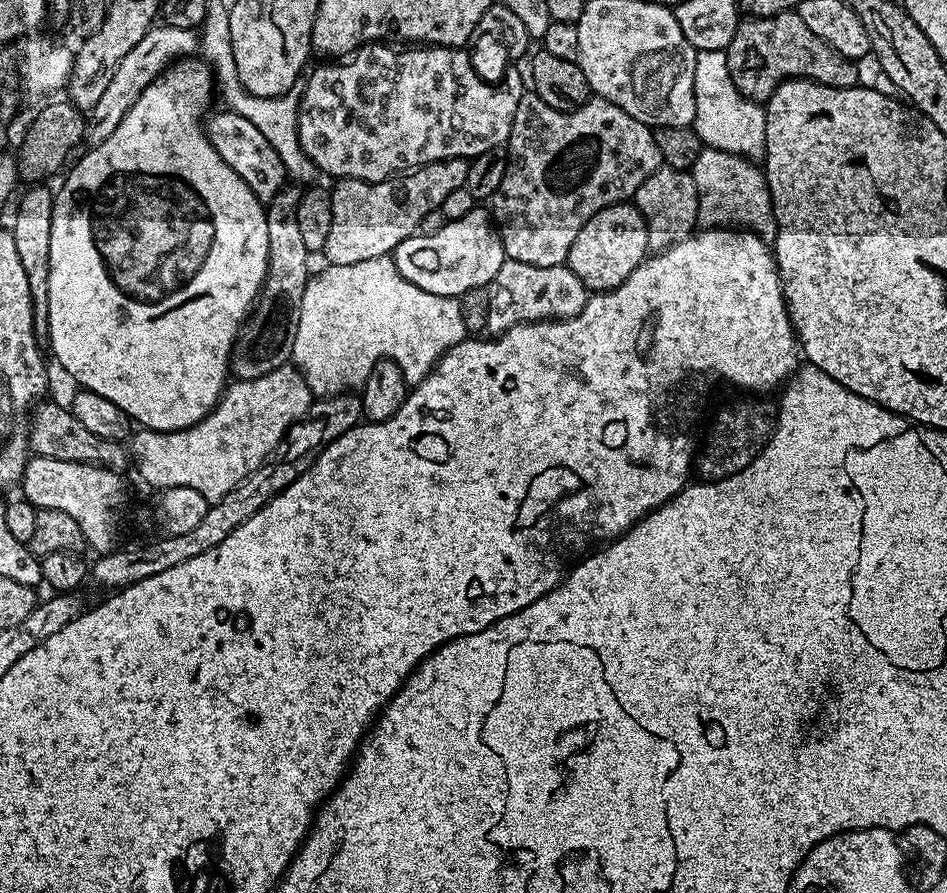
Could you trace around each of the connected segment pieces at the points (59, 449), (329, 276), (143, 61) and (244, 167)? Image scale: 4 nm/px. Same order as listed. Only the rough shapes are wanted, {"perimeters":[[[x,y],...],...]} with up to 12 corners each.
{"perimeters":[[[67,407],[31,409],[28,447],[42,458],[123,473],[130,452],[100,440]],[[391,255],[309,279],[291,363],[316,398],[379,360],[421,384],[466,333],[459,299]],[[153,26],[90,109],[83,147],[102,146],[142,90],[191,57],[193,29]],[[236,112],[207,117],[208,140],[261,202],[286,184],[278,152]]]}

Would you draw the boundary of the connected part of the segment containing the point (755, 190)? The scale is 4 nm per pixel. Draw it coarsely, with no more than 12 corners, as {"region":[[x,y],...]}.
{"region":[[701,147],[697,221],[775,241],[768,179],[753,161]]}

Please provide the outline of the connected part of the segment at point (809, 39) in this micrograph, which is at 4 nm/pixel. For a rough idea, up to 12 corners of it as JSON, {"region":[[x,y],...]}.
{"region":[[794,10],[741,19],[734,86],[767,101],[784,80],[861,83]]}

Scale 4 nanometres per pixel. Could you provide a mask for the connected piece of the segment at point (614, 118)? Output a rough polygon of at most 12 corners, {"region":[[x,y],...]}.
{"region":[[525,91],[490,215],[505,257],[564,264],[662,166],[599,98]]}

